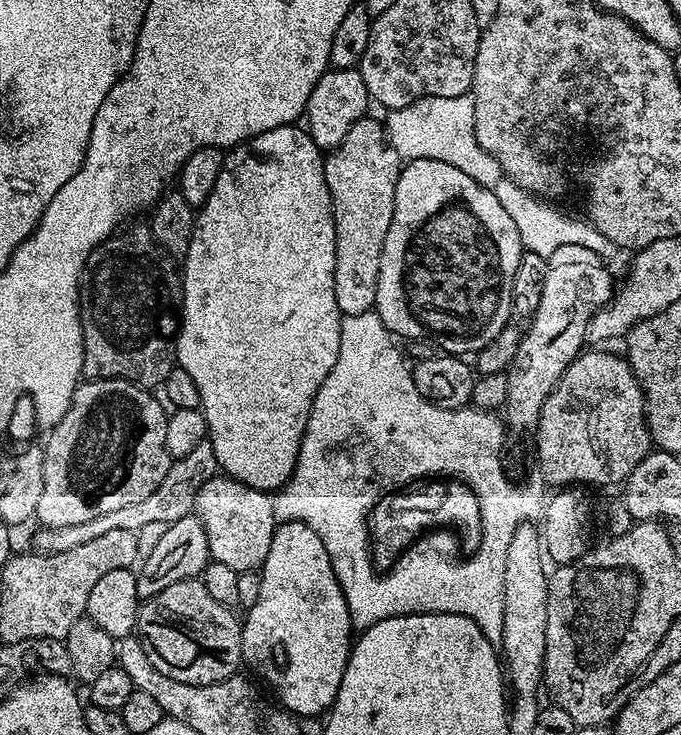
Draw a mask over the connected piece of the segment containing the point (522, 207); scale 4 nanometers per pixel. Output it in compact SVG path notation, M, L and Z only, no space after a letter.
M501 178L494 189L498 202L502 202L502 207L506 209L506 214L510 214L510 219L513 220L514 226L518 226L518 238L521 245L527 251L538 254L539 256L547 257L548 253L548 240L569 240L574 247L580 248L576 250L583 250L588 254L595 254L601 258L608 258L611 252L614 252L614 245L612 241L608 240L606 234L602 234L592 224L588 223L587 219L580 218L575 220L572 216L563 216L556 208L551 208L551 203L545 202L541 197L532 195L531 192L526 191L524 188L519 188L515 182L507 178Z

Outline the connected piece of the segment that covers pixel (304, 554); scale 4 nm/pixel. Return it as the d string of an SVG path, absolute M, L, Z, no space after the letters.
M286 520L277 523L276 533L270 538L270 554L266 554L266 562L258 571L262 582L262 594L258 594L258 602L254 602L254 606L247 609L245 616L248 617L243 617L240 629L243 663L247 667L249 664L276 691L277 697L275 696L275 699L293 716L297 718L305 718L304 716L323 717L328 709L332 707L334 698L338 694L338 686L342 686L342 674L346 674L346 662L348 661L348 655L352 652L354 643L354 629L350 618L350 610L346 606L342 586L332 569L330 554L326 554L326 546L322 546L322 538L318 538L318 534L310 526L306 526L300 520Z

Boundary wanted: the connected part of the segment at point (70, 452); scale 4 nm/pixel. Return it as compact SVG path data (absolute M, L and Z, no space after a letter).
M90 380L77 384L74 390L74 398L70 402L70 410L58 422L55 428L47 433L48 444L43 445L44 465L42 466L42 499L38 501L38 510L35 519L45 528L57 528L58 526L78 526L78 522L90 522L99 516L110 514L110 510L122 510L122 506L130 506L134 502L142 502L142 498L147 498L158 490L162 478L170 470L173 457L166 450L166 422L168 412L165 405L159 399L155 400L153 393L147 388L140 388L137 384L131 384L128 380Z

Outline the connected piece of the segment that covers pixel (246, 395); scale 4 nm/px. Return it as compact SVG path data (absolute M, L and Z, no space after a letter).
M287 124L274 130L266 130L254 138L236 145L224 157L222 174L218 174L218 182L214 182L214 190L210 190L210 198L196 212L194 234L188 239L188 251L182 257L182 280L184 276L184 317L180 320L180 332L175 333L176 363L190 378L194 378L194 386L198 386L200 395L200 411L204 413L208 423L207 443L214 450L219 471L233 480L242 482L260 492L275 493L288 480L300 458L300 443L306 430L306 422L310 418L310 410L314 406L314 398L326 382L326 374L334 370L334 362L338 362L340 349L340 321L338 301L334 298L334 258L336 257L336 235L334 234L334 218L332 217L332 199L326 186L324 173L324 156L312 136L303 127Z

